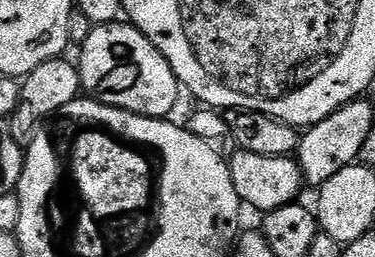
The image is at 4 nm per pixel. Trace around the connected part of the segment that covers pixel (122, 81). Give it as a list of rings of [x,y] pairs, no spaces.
[[[128,21],[94,26],[87,41],[80,44],[81,90],[86,96],[108,107],[163,119],[175,105],[179,84],[171,65],[155,49],[152,41]]]

